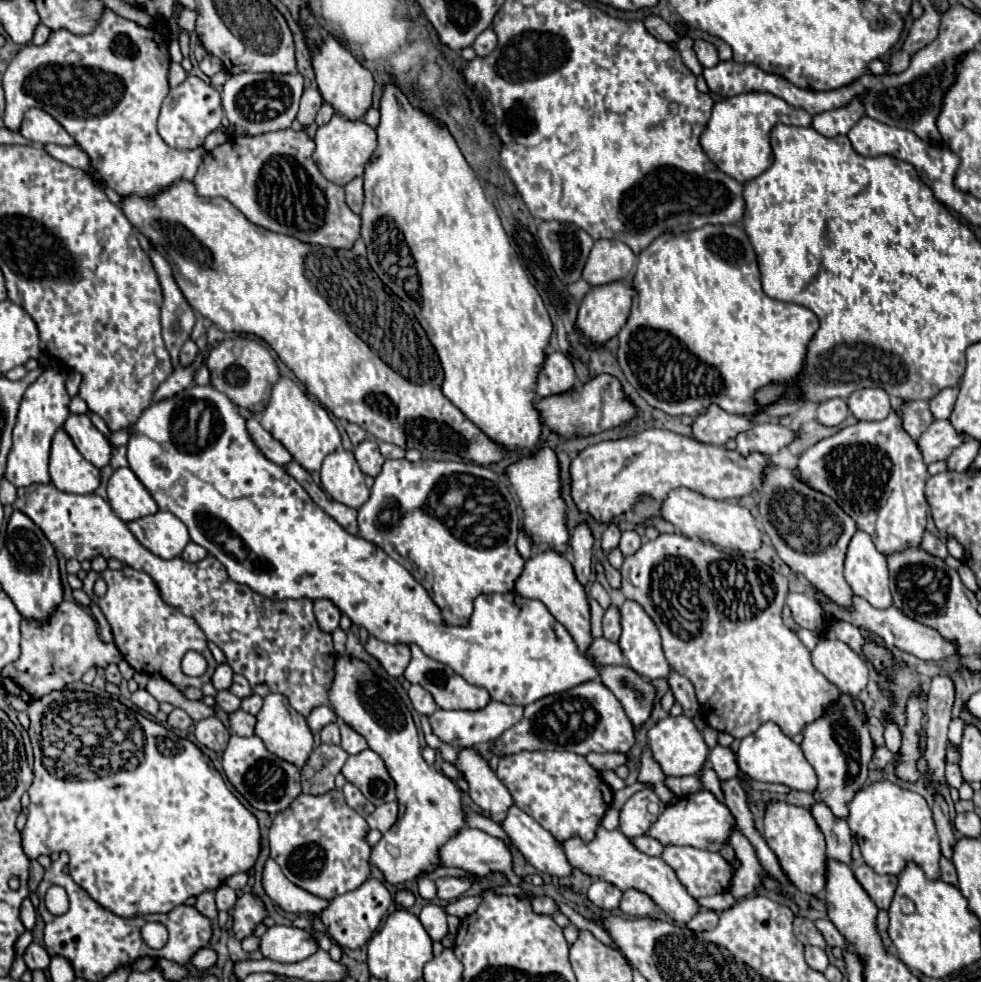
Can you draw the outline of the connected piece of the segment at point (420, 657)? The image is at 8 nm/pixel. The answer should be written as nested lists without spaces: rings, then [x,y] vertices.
[[[410,646],[410,650],[412,650],[412,660],[404,672],[404,678],[410,684],[420,684],[424,690],[428,690],[432,694],[434,702],[438,704],[438,708],[442,708],[442,710],[482,710],[492,700],[484,688],[472,686],[464,678],[460,678],[460,674],[456,674],[450,666],[444,666],[432,658],[428,658],[418,646]]]

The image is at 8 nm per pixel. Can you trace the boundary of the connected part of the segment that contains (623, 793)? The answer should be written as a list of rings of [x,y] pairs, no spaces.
[[[638,782],[636,784],[632,784],[632,786],[626,786],[624,790],[618,790],[616,794],[614,794],[614,800],[612,800],[612,810],[620,810],[620,806],[624,806],[624,802],[634,794],[634,792],[638,792],[638,790],[642,790],[642,788],[650,788],[650,786],[640,786]]]

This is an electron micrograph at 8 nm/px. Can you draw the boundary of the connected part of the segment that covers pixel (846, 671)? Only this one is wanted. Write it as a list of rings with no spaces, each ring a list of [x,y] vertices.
[[[820,638],[812,650],[812,662],[840,692],[858,696],[868,684],[868,664],[840,640]]]

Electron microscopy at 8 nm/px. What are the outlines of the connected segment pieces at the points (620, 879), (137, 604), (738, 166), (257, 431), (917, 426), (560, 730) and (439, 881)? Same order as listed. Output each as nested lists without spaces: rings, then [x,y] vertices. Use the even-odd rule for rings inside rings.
[[[600,824],[590,842],[584,842],[578,836],[572,836],[572,838],[560,842],[560,848],[564,850],[572,868],[576,868],[588,876],[606,880],[606,882],[618,886],[622,892],[634,888],[634,890],[648,894],[674,922],[686,924],[700,910],[698,902],[684,890],[684,886],[676,878],[674,870],[662,858],[646,856],[640,850],[636,850],[636,846],[628,838],[624,838],[624,834],[620,834],[620,830],[610,832]]]
[[[122,566],[120,570],[110,570],[106,568],[104,572],[94,572],[90,570],[88,576],[82,580],[82,590],[90,596],[92,602],[96,602],[104,614],[104,618],[108,620],[112,634],[114,634],[114,644],[118,646],[118,650],[122,652],[124,660],[138,672],[146,672],[146,674],[162,674],[168,682],[172,682],[178,690],[184,690],[186,686],[196,686],[200,688],[202,684],[210,682],[214,668],[218,666],[216,660],[212,658],[208,646],[206,646],[206,638],[204,632],[196,626],[196,622],[184,614],[180,614],[180,610],[168,606],[162,598],[160,592],[154,584],[154,580],[140,570],[134,570],[130,566]],[[96,578],[104,578],[104,582],[108,584],[108,592],[98,598],[94,594],[94,582]],[[188,650],[196,650],[198,654],[202,654],[208,662],[206,672],[202,674],[202,678],[192,678],[186,676],[180,668],[180,662],[184,658],[184,654]]]
[[[744,92],[714,104],[706,130],[700,136],[700,146],[704,154],[718,166],[718,170],[728,174],[736,182],[744,184],[772,166],[772,150],[768,134],[772,126],[780,122],[794,126],[810,126],[812,116],[802,108],[788,106],[782,98],[776,98],[772,94]]]
[[[248,418],[248,420],[246,420],[246,428],[248,428],[254,444],[258,446],[258,450],[260,450],[268,460],[272,460],[274,464],[280,464],[280,466],[292,462],[292,456],[288,454],[288,450],[286,450],[276,438],[272,438],[272,434],[268,434],[268,432],[260,426],[260,422],[258,422],[256,418]]]
[[[926,400],[904,402],[900,414],[902,414],[904,430],[906,430],[914,440],[918,440],[920,434],[934,422],[934,416],[932,416]]]
[[[584,682],[572,690],[566,690],[556,696],[540,698],[524,708],[524,718],[508,728],[498,740],[494,740],[494,752],[516,754],[520,750],[568,750],[574,754],[588,754],[588,752],[620,752],[626,754],[634,746],[634,728],[630,718],[624,712],[620,700],[602,684],[602,682]]]
[[[444,876],[444,878],[436,878],[434,884],[438,888],[438,898],[442,898],[442,900],[456,900],[472,886],[472,878],[470,876],[468,878]]]

